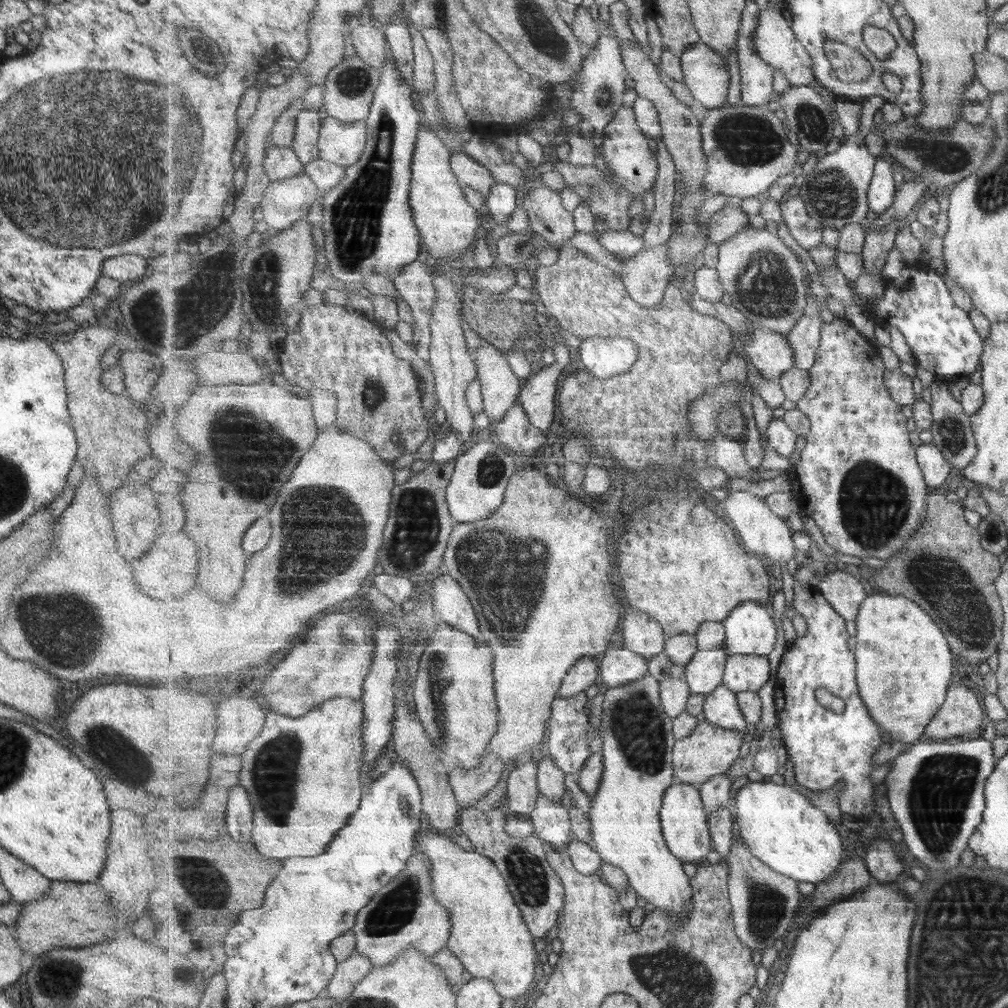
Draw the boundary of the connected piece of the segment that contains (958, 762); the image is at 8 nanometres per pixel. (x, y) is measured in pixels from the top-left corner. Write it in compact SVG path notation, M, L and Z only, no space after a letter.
M968 738L967 740L952 742L941 741L937 742L937 744L921 742L921 744L915 744L915 746L911 745L903 754L901 754L901 756L892 760L890 763L890 771L887 773L885 785L887 788L887 796L894 818L902 829L904 842L915 859L922 862L935 872L945 872L946 870L951 870L958 865L959 854L961 854L961 852L967 847L970 836L974 834L975 827L982 822L982 812L985 810L984 788L986 780L989 778L991 771L994 770L996 762L997 760L991 755L991 743L982 738Z

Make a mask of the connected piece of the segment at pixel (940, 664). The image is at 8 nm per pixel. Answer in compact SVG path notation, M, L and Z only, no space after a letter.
M875 590L861 605L856 623L856 656L859 693L871 712L871 717L893 740L917 742L926 734L927 725L935 718L946 701L953 676L953 652L943 630L933 618L906 596L891 596Z

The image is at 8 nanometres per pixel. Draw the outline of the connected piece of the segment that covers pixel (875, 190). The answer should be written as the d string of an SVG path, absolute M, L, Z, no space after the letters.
M881 158L877 159L874 169L874 180L870 185L870 211L873 216L882 215L891 210L897 198L897 184L893 180L893 166Z

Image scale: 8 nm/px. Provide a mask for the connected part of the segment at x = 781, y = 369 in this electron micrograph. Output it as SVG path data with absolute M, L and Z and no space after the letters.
M755 324L752 335L744 342L742 352L750 358L755 368L766 378L778 381L784 372L796 366L795 355L790 340L786 335L776 333Z

